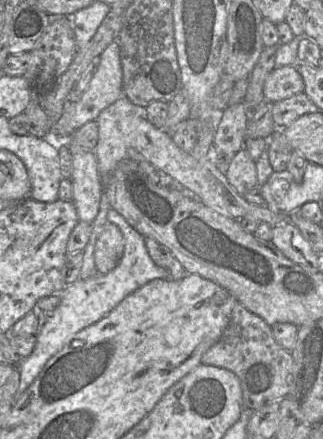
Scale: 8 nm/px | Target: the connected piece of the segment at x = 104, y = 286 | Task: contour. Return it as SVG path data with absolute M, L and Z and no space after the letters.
M112 207L107 214L108 222L119 227L124 238L124 254L118 265L107 274L96 274L87 279L78 278L66 285L60 294L60 304L48 320L42 321L36 335L32 353L21 359L17 366L20 382L17 395L23 393L42 371L46 362L82 329L96 323L112 311L125 297L154 279L169 278L164 268L155 264L145 245L145 237L134 229L125 218Z

